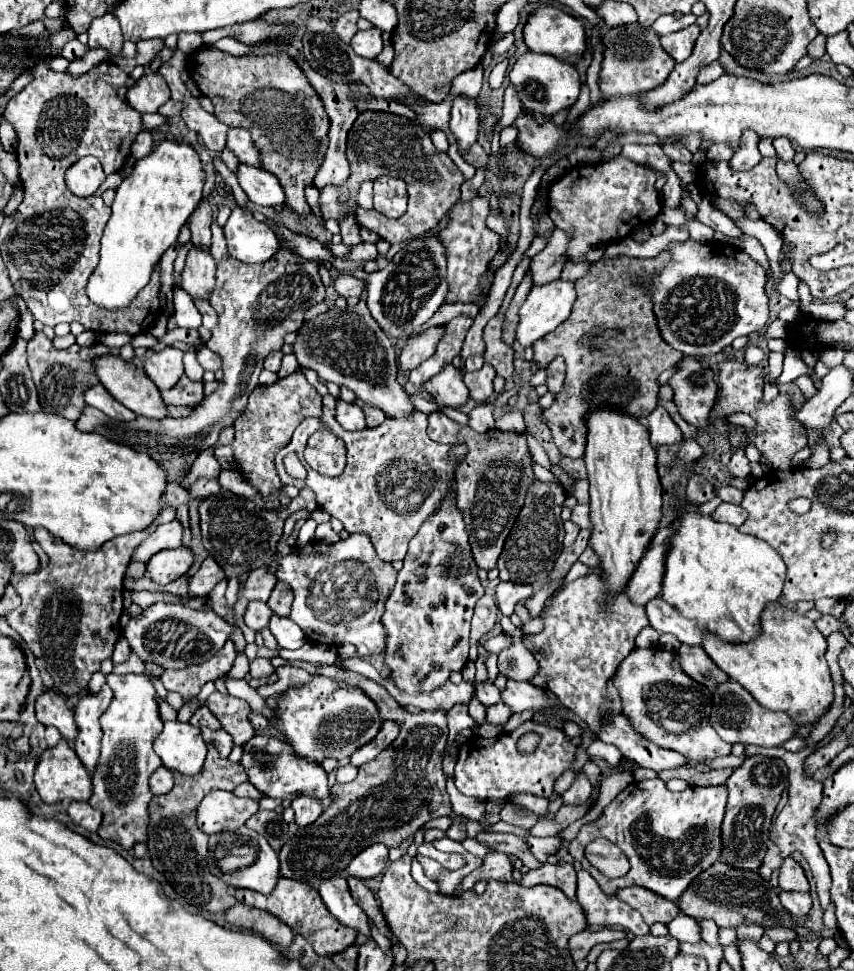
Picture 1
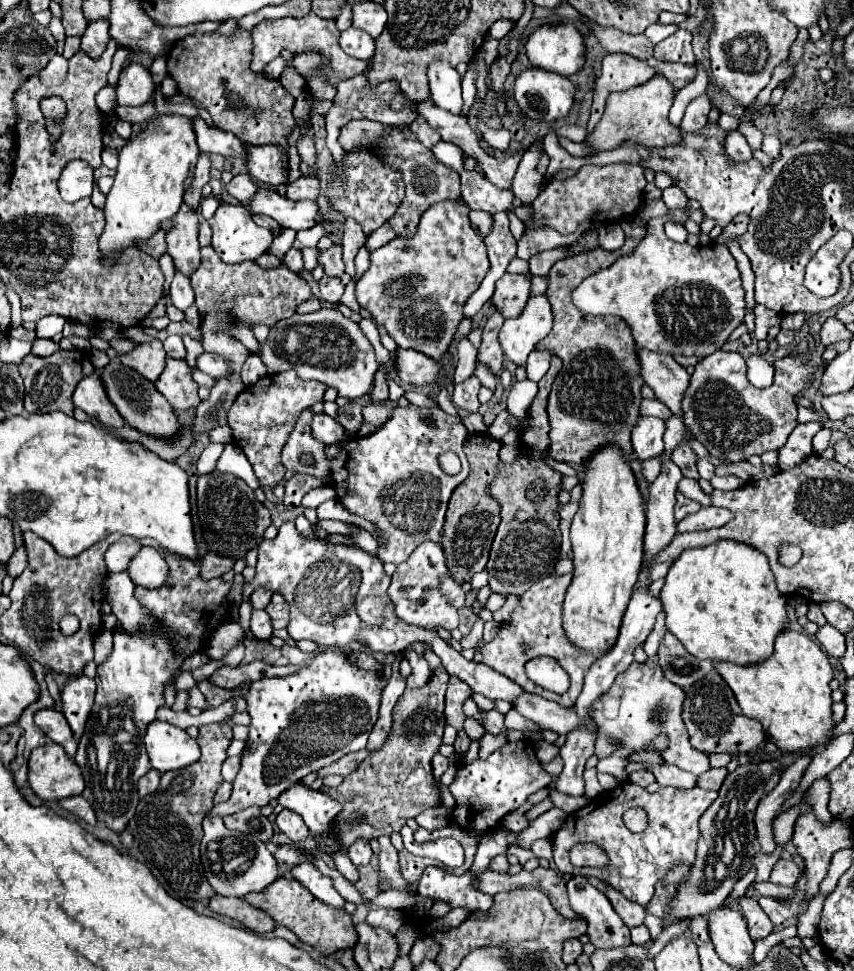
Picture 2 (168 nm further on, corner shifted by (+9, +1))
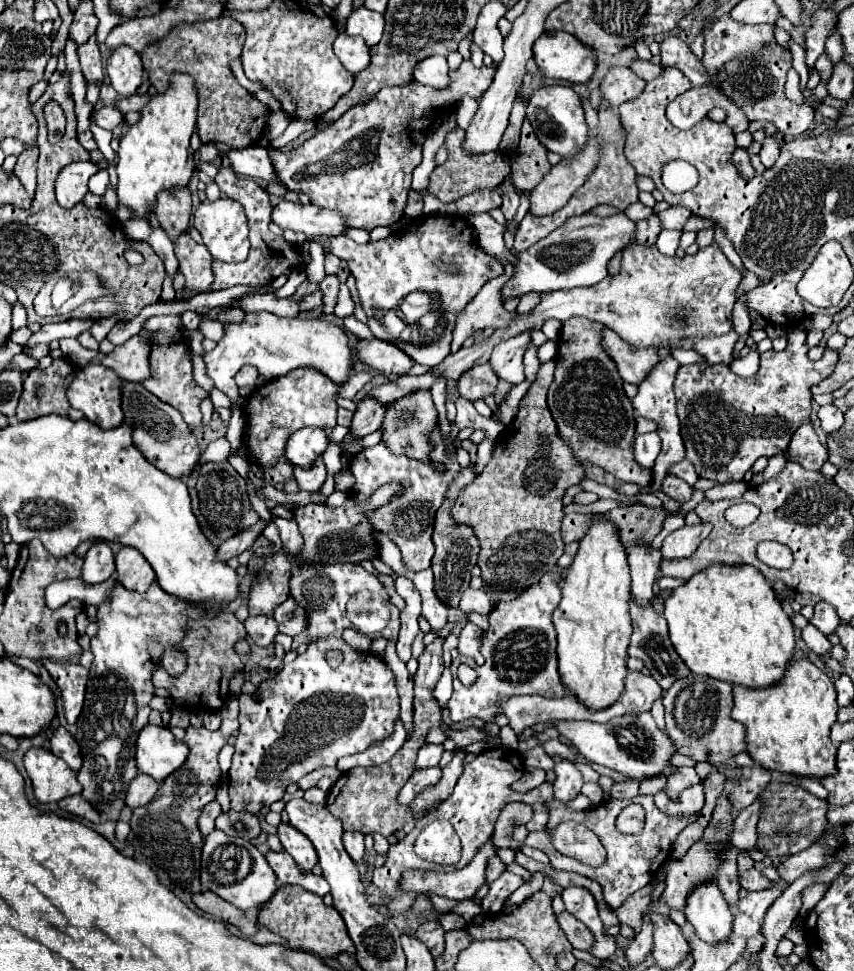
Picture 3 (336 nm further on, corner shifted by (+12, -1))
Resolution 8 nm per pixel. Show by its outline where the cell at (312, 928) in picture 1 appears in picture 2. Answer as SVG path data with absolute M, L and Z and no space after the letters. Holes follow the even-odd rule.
M280 876L276 882L272 882L266 890L256 892L256 894L248 894L244 898L248 904L254 904L254 908L264 910L276 924L282 924L286 928L290 928L300 942L310 944L312 948L316 948L322 954L334 954L336 950L344 950L344 948L352 948L356 944L356 930L354 930L354 922L352 916L346 914L344 910L326 906L324 902L316 900L298 880L288 880L284 876Z

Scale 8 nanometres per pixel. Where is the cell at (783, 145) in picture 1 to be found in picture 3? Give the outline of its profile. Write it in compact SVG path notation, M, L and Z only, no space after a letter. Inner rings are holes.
M767 136L765 142L763 142L763 146L761 146L759 156L761 156L763 166L765 166L765 168L771 168L771 166L775 164L775 160L779 158L779 144L777 144L777 140Z

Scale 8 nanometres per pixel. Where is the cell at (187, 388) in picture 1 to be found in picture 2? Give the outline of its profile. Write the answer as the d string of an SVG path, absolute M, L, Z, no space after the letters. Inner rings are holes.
M166 358L166 368L154 382L158 392L168 398L176 410L190 410L200 404L198 384L192 378L192 368L184 360Z

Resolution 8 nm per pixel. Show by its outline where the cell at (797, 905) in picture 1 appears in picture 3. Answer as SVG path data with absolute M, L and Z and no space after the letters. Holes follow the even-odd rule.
M749 870L749 872L745 872L745 874L741 874L741 886L745 888L745 890L749 890L749 892L755 892L755 890L763 890L763 888L773 888L775 886L775 882L771 882L769 878L765 878L759 870Z

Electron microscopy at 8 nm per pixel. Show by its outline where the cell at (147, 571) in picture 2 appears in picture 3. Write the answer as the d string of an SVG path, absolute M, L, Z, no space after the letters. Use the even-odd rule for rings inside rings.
M131 546L123 548L115 556L115 564L117 564L117 580L129 590L145 592L151 586L151 582L155 582L155 572L151 564L145 560L145 556L141 556L139 550Z

